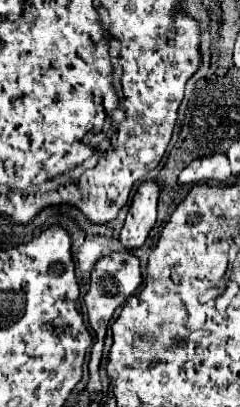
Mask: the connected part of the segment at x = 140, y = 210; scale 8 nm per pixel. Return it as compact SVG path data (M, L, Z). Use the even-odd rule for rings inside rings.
M145 181L137 189L125 225L121 229L121 243L125 249L139 249L143 247L149 231L157 221L157 197L159 187L155 181Z

